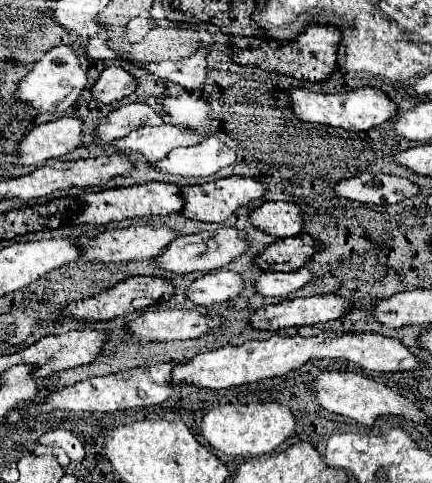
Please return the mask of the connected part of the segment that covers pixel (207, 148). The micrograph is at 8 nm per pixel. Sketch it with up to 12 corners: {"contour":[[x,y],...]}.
{"contour":[[221,139],[175,147],[151,167],[181,177],[209,177],[237,161]]}

